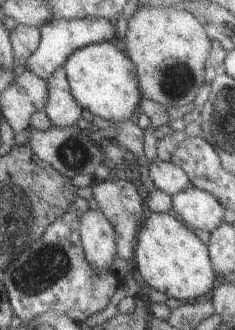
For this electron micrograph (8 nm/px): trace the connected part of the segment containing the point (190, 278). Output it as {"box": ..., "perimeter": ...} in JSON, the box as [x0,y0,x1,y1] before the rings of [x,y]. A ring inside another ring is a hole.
{"box":[132,213,215,301],"perimeter":[[[146,213],[137,230],[132,258],[136,272],[149,286],[169,298],[194,301],[214,284],[215,274],[202,241],[184,223],[168,213]]]}

